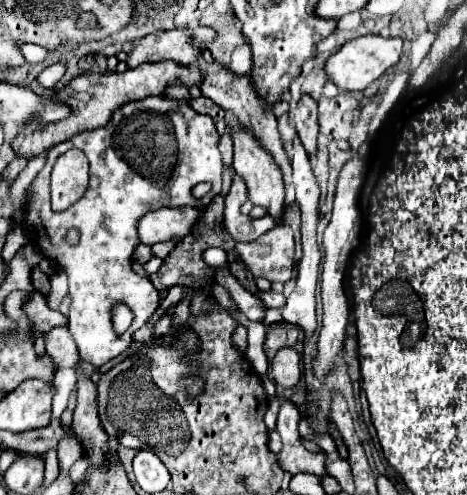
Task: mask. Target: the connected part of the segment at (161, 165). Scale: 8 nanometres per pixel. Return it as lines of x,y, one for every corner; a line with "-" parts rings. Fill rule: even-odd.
161,95
129,101
113,111
105,127
75,135
73,141
49,149
45,167
29,185
23,227
25,233
27,227
33,227
35,235
47,237
55,249
53,257
57,267
67,273
71,295
67,329
77,343
81,361
101,367
121,355
131,345
131,335
143,327
159,307
159,291
149,279
131,269
131,255
139,245
135,229
139,217
151,209
197,205
199,199
191,195
191,189
203,181
213,183
213,189
201,197
201,203
209,205
211,199
221,193
221,173
219,133
213,119
193,111
189,99
169,99
-
73,147
81,149
89,159
89,187
75,205
55,213
49,203
49,175
57,157
-
69,229
79,231
79,243
67,245
65,235
-
117,303
133,311
133,323
121,335
115,333
111,321
111,311

